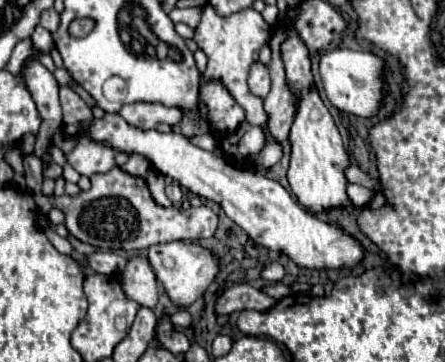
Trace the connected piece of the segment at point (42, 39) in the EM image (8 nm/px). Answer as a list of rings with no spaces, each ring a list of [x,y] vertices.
[[[41,25],[35,27],[33,31],[33,47],[43,51],[43,53],[49,53],[49,49],[53,47],[53,39],[51,39],[51,33],[47,29],[43,29]]]

